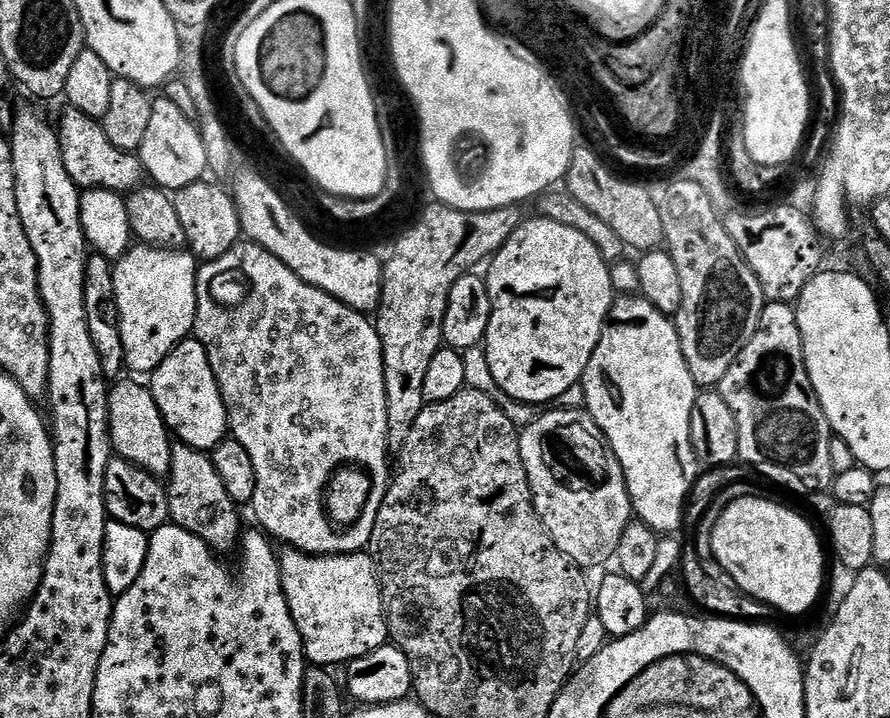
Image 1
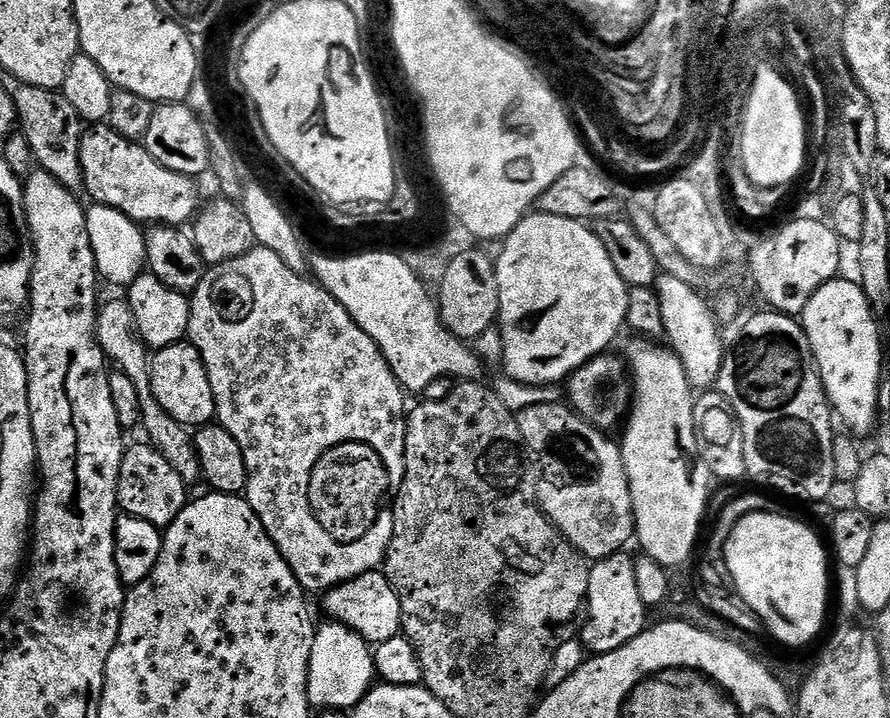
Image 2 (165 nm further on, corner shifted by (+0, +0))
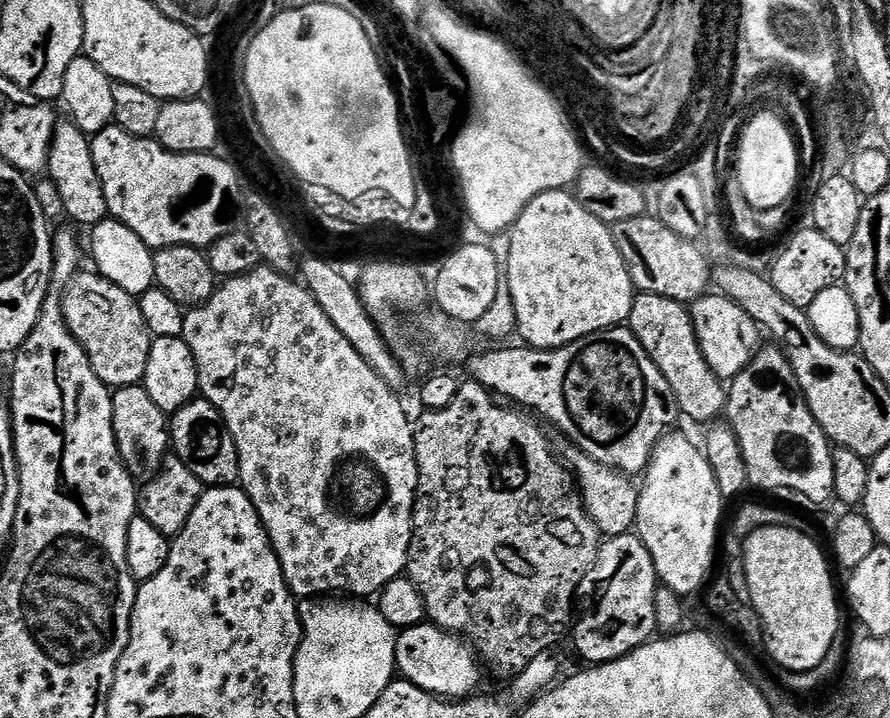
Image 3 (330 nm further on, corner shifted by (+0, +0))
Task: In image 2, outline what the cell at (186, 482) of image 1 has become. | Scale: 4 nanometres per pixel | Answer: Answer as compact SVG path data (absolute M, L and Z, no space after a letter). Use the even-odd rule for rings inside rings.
M125 299L112 300L99 307L96 317L96 338L100 344L100 348L103 350L105 357L122 373L126 374L137 387L139 402L140 402L140 418L141 429L144 428L147 436L147 441L154 445L163 457L166 458L166 462L170 466L174 467L174 470L178 474L182 475L182 478L189 486L196 485L195 483L201 481L203 472L201 470L201 463L198 460L195 437L193 433L184 427L184 425L178 423L178 421L166 413L166 410L162 409L162 404L158 402L157 398L153 394L151 367L150 367L150 352L147 344L140 337L140 332L137 330L136 319L134 318L133 310L127 304Z

